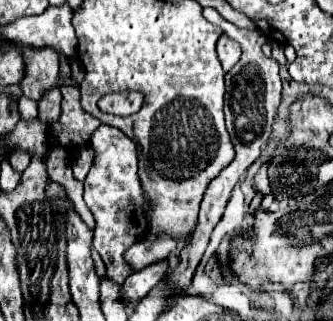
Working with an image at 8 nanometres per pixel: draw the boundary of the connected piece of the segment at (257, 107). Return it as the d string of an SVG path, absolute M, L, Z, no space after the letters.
M230 23L230 31L246 31L246 43L242 43L242 57L226 73L224 115L226 115L226 129L228 129L230 139L234 143L236 157L226 169L220 171L218 177L214 177L208 183L208 189L206 189L202 205L200 205L198 227L196 227L194 235L190 237L190 247L184 247L180 251L180 263L174 271L170 271L170 275L174 275L174 281L178 283L178 287L182 287L182 291L186 291L188 285L190 285L190 279L192 279L206 247L208 247L210 233L216 227L216 223L220 221L234 185L240 181L240 175L246 173L246 169L258 159L264 143L268 143L268 137L272 133L272 123L276 119L276 113L278 113L278 107L280 107L280 101L282 101L282 81L280 81L280 75L278 75L280 65L278 65L276 59L266 57L260 49L262 43L266 41L266 37L256 29L238 29L232 23Z

